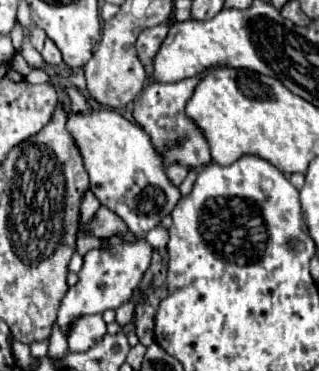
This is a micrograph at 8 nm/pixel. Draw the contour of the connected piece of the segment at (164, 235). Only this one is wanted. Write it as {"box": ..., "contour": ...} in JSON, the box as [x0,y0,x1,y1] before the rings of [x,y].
{"box":[146,226,168,248],"contour":[[[156,226],[154,230],[148,232],[146,240],[148,240],[148,244],[152,248],[164,248],[166,246],[166,240],[168,240],[168,230],[164,230],[162,226]]]}

